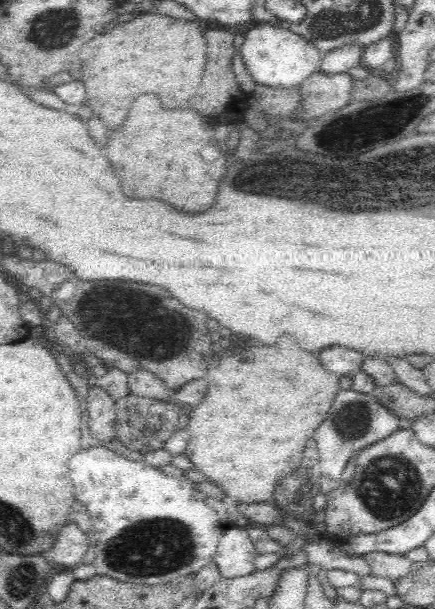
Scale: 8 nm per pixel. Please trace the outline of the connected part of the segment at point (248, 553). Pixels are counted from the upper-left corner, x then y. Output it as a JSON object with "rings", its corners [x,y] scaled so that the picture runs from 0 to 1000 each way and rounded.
{"rings":[[[531,862],[501,890],[492,921],[510,949],[561,947],[586,938],[593,906],[568,865]]]}

